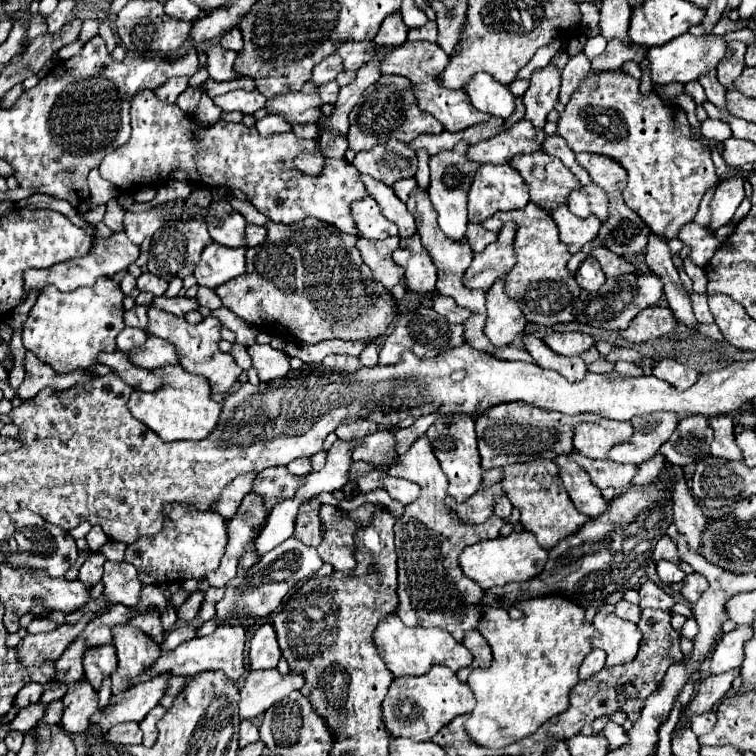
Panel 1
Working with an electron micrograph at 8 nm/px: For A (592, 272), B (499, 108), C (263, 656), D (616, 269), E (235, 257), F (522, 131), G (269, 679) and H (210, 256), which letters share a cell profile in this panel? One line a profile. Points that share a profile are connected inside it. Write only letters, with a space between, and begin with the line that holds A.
A
B
C
D
E H
F
G

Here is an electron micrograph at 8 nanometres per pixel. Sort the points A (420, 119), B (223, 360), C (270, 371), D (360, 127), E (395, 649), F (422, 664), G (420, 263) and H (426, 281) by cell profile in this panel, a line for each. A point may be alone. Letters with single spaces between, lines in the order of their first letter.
A D
B
C
E F
G H

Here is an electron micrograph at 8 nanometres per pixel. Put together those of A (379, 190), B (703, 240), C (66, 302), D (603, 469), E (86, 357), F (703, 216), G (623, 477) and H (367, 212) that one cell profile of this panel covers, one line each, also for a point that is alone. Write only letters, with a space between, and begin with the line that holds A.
A
B
C E
D G
F
H

